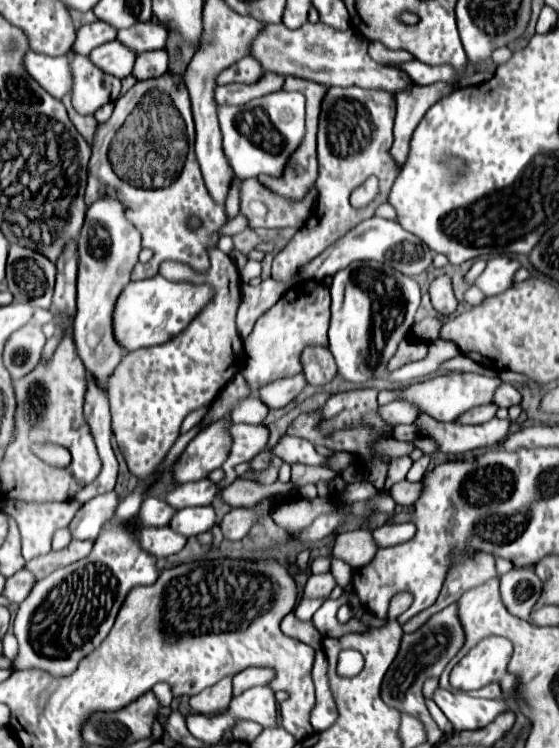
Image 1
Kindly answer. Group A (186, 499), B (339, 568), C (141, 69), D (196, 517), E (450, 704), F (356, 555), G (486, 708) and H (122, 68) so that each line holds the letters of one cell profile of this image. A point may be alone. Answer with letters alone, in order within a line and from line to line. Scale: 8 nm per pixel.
A
B
C
D
E G
F
H

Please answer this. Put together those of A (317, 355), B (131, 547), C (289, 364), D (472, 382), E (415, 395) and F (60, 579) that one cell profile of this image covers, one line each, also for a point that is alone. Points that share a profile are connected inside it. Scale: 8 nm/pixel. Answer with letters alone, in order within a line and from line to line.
A
B F
C
D E

